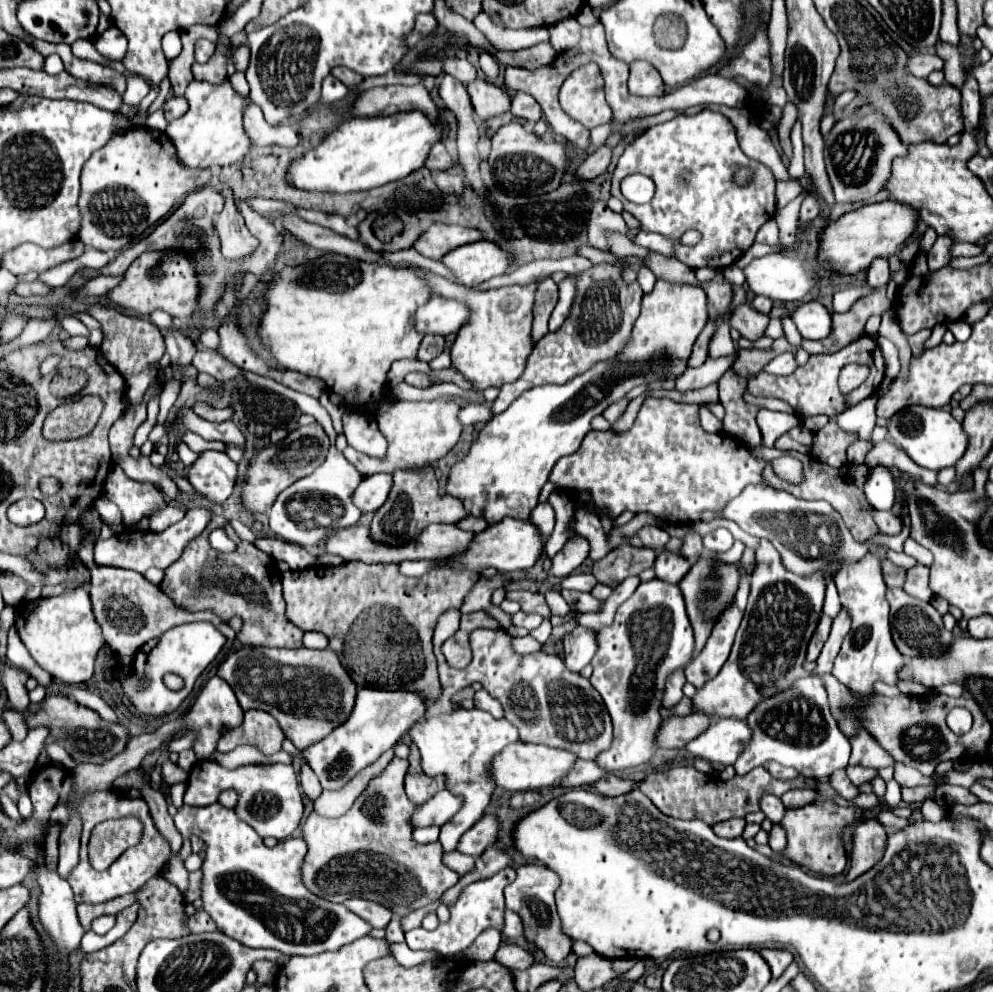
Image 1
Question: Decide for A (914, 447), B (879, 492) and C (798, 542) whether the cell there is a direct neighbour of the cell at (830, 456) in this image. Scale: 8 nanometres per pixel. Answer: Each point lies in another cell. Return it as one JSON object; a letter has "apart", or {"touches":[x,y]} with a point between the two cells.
{"A":"apart","B":"apart","C":"apart"}

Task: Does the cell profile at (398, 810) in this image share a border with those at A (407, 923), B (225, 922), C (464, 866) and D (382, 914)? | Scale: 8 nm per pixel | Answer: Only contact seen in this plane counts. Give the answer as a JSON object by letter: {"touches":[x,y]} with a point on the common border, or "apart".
{"A":{"touches":[419,908]},"B":{"touches":[302,878]},"C":{"touches":[448,866]},"D":{"touches":[370,900]}}

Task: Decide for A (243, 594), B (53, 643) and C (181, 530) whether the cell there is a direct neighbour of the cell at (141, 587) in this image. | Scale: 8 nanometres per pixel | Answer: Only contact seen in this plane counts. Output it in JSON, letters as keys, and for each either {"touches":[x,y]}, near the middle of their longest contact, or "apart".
{"A":{"touches":[190,611]},"B":{"touches":[94,616]},"C":{"touches":[112,566]}}

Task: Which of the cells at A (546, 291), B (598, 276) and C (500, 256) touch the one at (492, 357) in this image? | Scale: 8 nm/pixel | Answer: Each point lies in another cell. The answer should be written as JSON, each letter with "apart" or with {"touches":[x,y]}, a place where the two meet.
{"A":{"touches":[532,313]},"B":{"touches":[524,368]},"C":{"touches":[467,285]}}

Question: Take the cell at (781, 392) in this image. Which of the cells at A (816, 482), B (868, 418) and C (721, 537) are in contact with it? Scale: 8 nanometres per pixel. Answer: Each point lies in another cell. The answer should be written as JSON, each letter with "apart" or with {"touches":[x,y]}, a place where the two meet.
{"A":"apart","B":{"touches":[854,404]},"C":"apart"}

